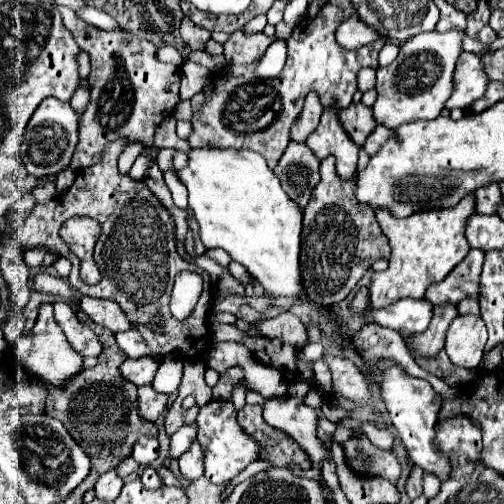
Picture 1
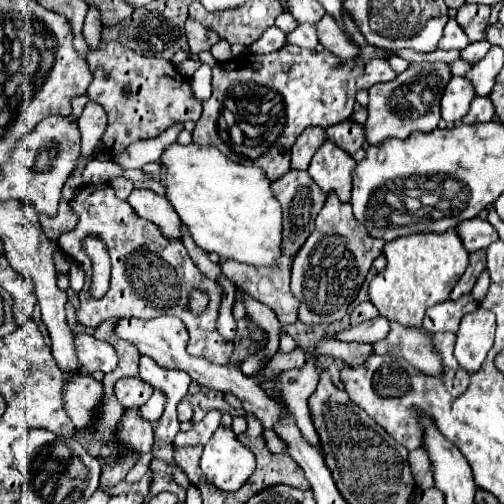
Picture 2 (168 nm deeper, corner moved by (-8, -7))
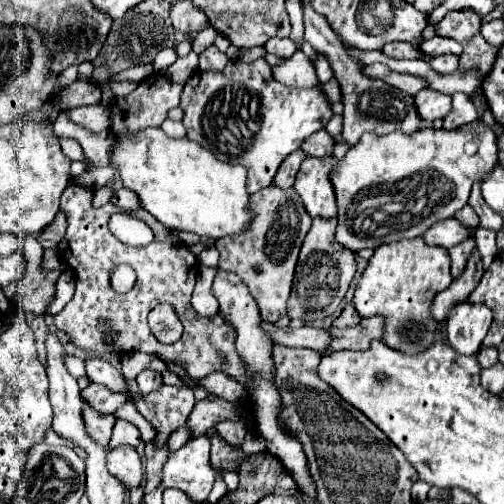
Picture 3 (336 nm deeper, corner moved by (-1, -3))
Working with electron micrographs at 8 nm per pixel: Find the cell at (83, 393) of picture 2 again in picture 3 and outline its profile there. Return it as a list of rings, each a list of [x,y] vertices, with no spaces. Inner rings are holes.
[[[83,406],[83,412],[85,412],[85,428],[87,428],[89,436],[97,444],[107,446],[111,440],[111,430],[115,426],[115,416],[93,412],[93,408],[89,408],[89,406]]]

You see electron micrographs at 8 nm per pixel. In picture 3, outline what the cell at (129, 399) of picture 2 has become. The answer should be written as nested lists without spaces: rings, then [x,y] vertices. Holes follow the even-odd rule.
[[[93,382],[81,390],[81,400],[101,414],[113,414],[119,406],[127,402],[125,396],[117,396],[115,392],[109,392],[107,388],[101,388],[101,384]]]

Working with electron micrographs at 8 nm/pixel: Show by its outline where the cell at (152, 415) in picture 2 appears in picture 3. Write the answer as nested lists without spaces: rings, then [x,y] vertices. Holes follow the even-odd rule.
[[[117,420],[115,428],[112,430],[111,442],[109,448],[119,448],[119,446],[133,446],[133,440],[141,440],[139,430],[125,422],[125,420]],[[135,432],[135,434],[133,434]]]

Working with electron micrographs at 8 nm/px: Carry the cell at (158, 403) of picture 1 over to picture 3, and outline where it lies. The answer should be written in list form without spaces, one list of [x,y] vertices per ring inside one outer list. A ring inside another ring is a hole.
[[[135,448],[107,450],[107,468],[109,472],[113,472],[117,480],[121,480],[121,484],[127,490],[133,490],[141,484],[143,472],[141,472],[141,460]]]

